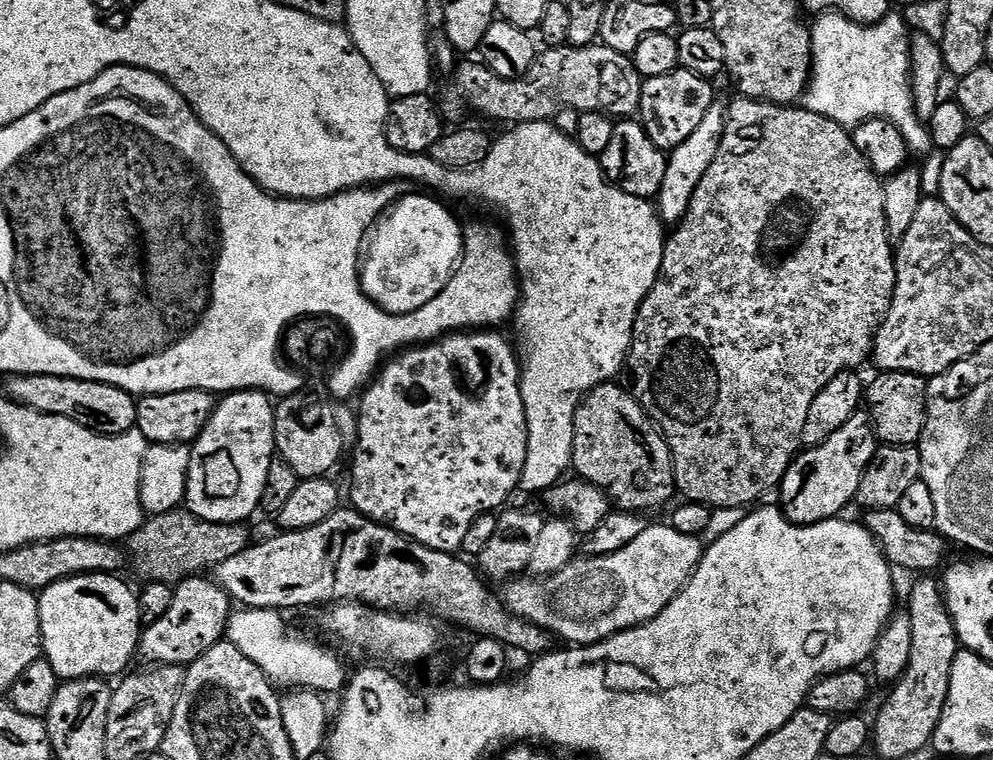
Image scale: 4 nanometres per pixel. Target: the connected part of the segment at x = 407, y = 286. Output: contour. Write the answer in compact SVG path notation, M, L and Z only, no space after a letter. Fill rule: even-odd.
M405 194L394 206L385 224L379 223L371 233L366 244L366 255L362 260L360 284L364 287L364 293L377 304L382 310L392 313L393 316L404 316L417 308L417 301L408 300L408 295L413 292L420 304L426 304L435 299L444 287L450 282L450 278L456 275L456 268L460 260L466 255L466 232L456 221L451 210L440 205L439 199L428 196L411 196Z

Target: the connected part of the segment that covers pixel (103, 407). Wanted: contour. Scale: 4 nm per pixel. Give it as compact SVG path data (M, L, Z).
M9 375L7 395L18 404L46 414L70 418L103 436L124 436L136 428L137 397L118 386L65 376Z

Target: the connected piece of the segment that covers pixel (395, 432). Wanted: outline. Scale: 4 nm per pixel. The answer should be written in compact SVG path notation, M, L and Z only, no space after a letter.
M465 330L449 334L427 344L413 346L401 351L395 358L389 359L379 374L371 381L360 404L360 437L356 440L356 461L352 464L352 504L355 511L387 528L393 528L427 548L439 552L459 553L460 547L468 540L472 527L479 516L492 512L495 508L503 509L508 495L520 488L520 475L528 461L528 419L524 405L522 387L522 364L516 361L516 352L512 344L496 330Z

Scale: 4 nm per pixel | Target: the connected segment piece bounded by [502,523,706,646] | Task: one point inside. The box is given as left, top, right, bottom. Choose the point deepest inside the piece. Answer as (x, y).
(592, 599)

